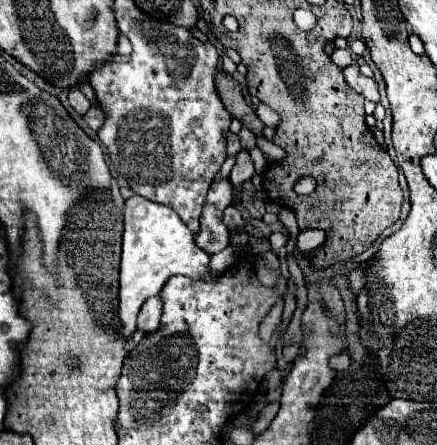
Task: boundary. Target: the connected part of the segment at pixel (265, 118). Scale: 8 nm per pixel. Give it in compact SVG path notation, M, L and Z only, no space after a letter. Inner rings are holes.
M259 103L259 107L257 107L257 117L259 117L265 125L269 125L269 127L279 125L279 115L277 115L271 107L267 107L267 105L263 105L263 103Z

